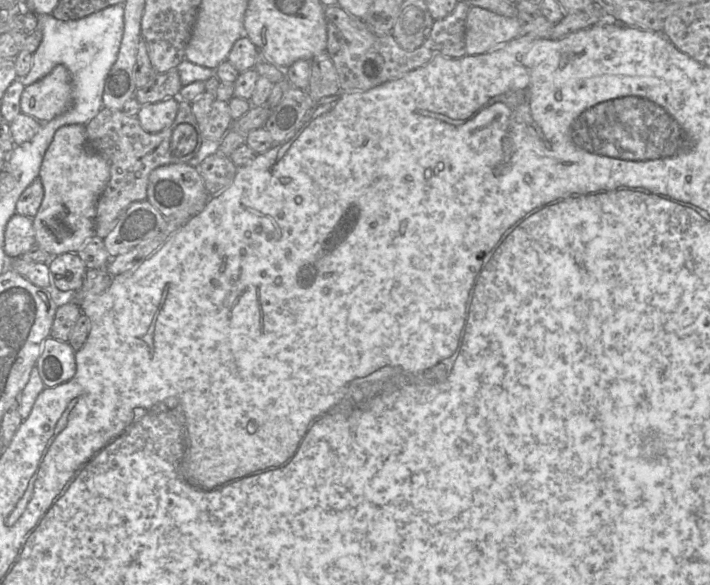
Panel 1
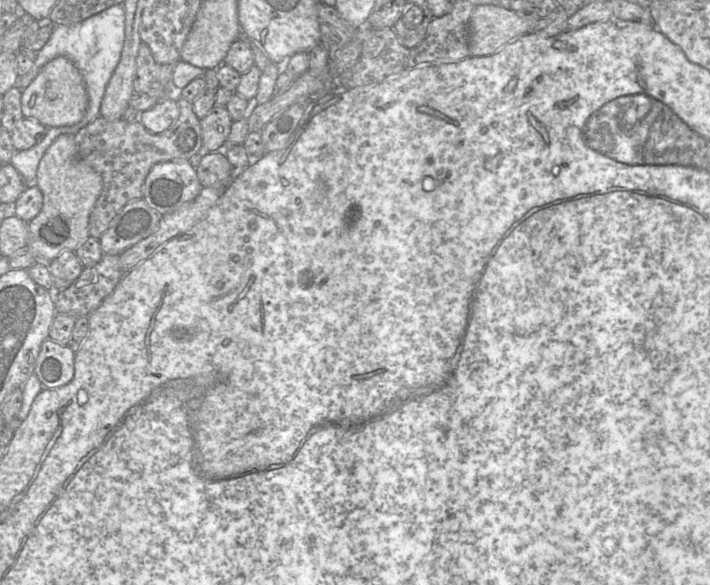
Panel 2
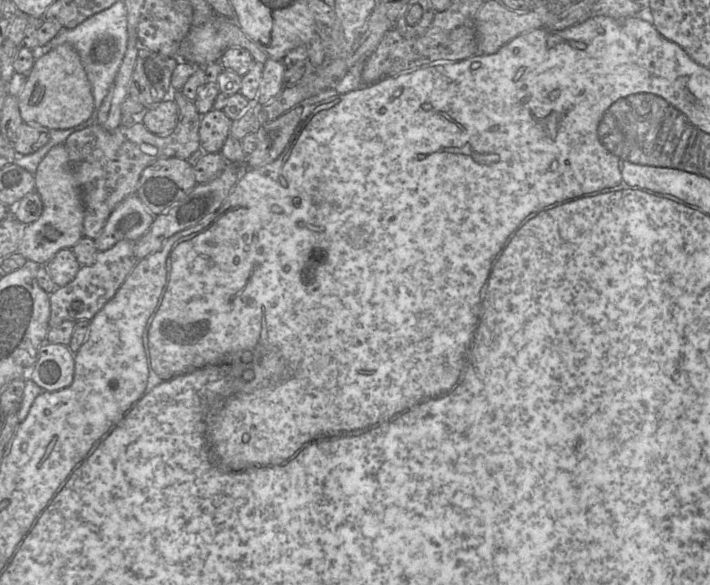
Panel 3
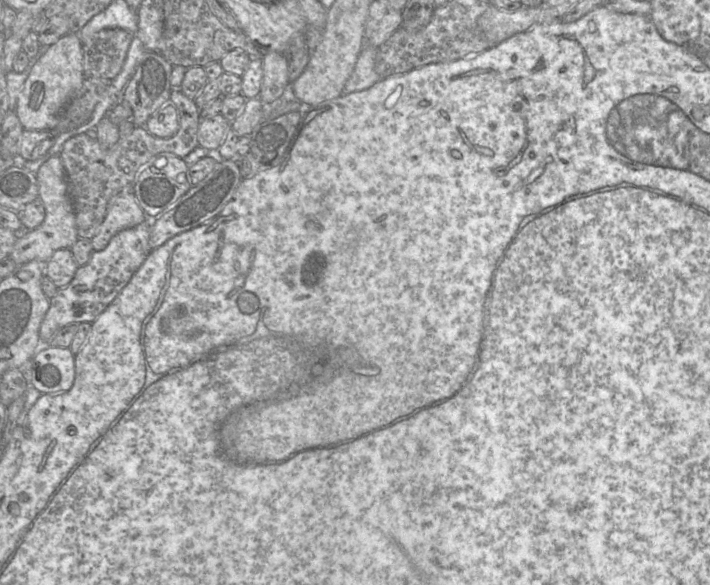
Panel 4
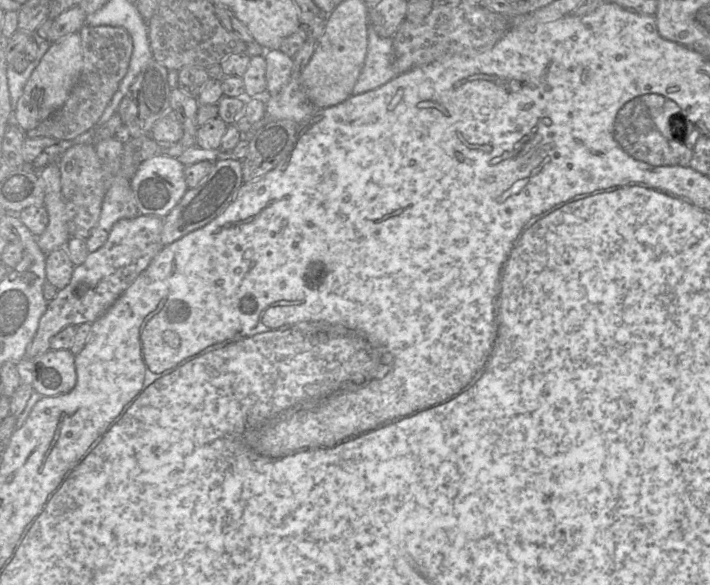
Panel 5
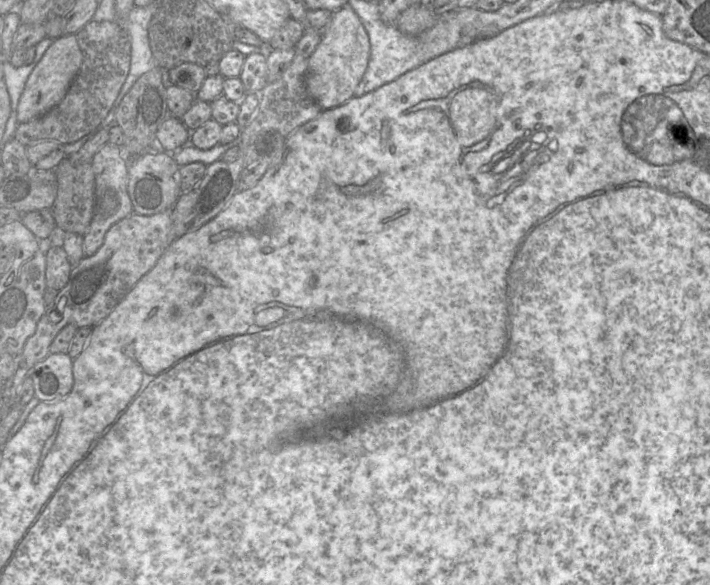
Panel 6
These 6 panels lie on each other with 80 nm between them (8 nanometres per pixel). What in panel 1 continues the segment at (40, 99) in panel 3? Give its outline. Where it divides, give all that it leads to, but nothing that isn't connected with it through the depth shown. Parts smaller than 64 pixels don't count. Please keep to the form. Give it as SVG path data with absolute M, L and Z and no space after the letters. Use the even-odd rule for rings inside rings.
M57 65L37 82L24 88L21 112L48 122L63 114L71 105L72 77L64 65Z

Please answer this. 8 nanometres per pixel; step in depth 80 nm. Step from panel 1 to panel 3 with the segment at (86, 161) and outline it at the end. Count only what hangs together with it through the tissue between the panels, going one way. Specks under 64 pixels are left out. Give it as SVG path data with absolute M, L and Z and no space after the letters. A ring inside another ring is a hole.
M64 144L51 148L38 165L35 191L42 199L43 212L38 220L23 227L17 252L27 259L29 265L46 265L61 249L72 249L84 237L85 207Z

